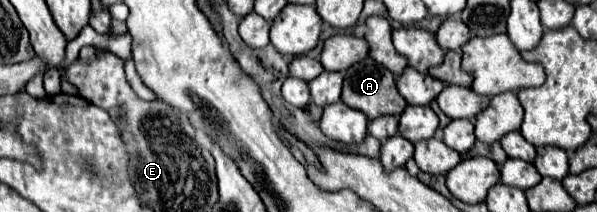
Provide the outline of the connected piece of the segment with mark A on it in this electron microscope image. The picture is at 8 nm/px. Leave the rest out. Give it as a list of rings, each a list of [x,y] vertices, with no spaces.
[[[363,58],[361,62],[357,62],[355,66],[351,66],[345,74],[345,82],[343,82],[343,94],[341,94],[341,100],[355,108],[355,110],[361,110],[369,116],[369,120],[381,116],[381,114],[393,114],[393,116],[399,116],[407,102],[401,98],[401,94],[397,92],[395,88],[395,76],[381,64],[377,64],[373,58]]]

